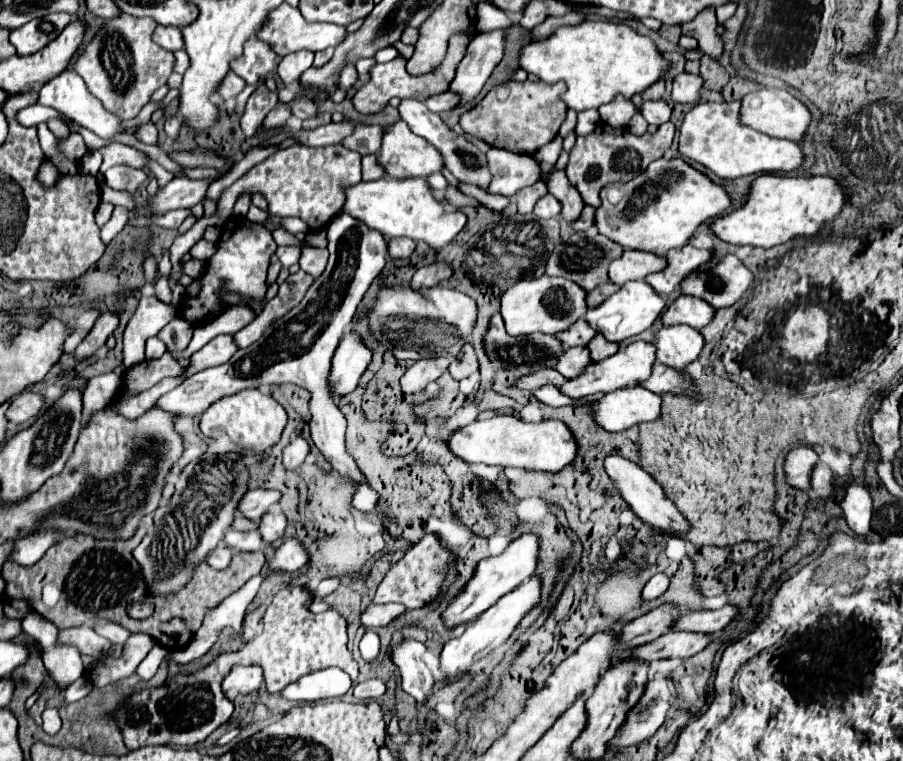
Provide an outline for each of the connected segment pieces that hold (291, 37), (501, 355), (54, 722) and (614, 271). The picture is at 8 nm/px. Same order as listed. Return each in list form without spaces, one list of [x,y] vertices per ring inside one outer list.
[[[282,3],[278,9],[274,9],[270,13],[268,23],[262,27],[262,31],[258,33],[258,39],[266,41],[268,45],[272,45],[272,49],[284,57],[288,53],[300,51],[300,49],[308,49],[308,51],[322,51],[328,47],[336,47],[340,45],[340,41],[344,41],[346,37],[346,27],[344,25],[332,25],[332,23],[308,23],[304,21],[302,13],[298,7],[290,7],[288,3]]]
[[[496,313],[490,321],[490,329],[486,333],[486,351],[492,359],[492,363],[500,369],[508,369],[512,373],[520,373],[520,375],[528,375],[546,367],[554,367],[556,365],[556,357],[560,357],[560,353],[564,353],[566,345],[554,337],[554,335],[544,335],[544,333],[534,333],[534,335],[526,335],[526,337],[510,337],[504,329],[504,321],[502,317]]]
[[[56,708],[45,709],[42,713],[42,729],[49,735],[55,735],[61,728],[62,721]]]
[[[626,249],[620,259],[612,261],[612,265],[608,269],[608,275],[610,275],[612,283],[624,285],[624,281],[646,279],[648,275],[664,269],[664,265],[666,265],[666,259],[656,257],[654,253]]]

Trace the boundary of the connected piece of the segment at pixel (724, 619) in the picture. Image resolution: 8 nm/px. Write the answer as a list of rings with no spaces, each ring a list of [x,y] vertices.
[[[728,605],[728,609],[716,609],[716,611],[706,611],[706,609],[696,609],[680,615],[676,621],[674,629],[684,629],[684,631],[700,631],[700,633],[716,633],[722,631],[732,619],[740,615],[736,605]]]

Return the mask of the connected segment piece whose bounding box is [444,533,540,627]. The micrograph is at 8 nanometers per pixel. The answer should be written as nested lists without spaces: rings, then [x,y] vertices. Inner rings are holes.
[[[524,533],[522,537],[518,537],[516,541],[512,541],[504,553],[496,555],[496,557],[486,557],[478,563],[474,577],[470,579],[470,583],[466,585],[466,589],[454,597],[448,605],[448,609],[444,611],[444,621],[448,627],[460,625],[470,621],[474,615],[486,611],[490,605],[494,605],[502,595],[506,595],[508,591],[516,589],[522,581],[530,579],[534,575],[534,569],[538,565],[538,553],[540,553],[540,539],[536,535]]]

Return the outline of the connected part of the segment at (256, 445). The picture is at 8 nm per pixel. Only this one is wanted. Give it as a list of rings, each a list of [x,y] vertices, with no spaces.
[[[246,389],[236,395],[222,397],[222,399],[214,401],[206,409],[206,413],[200,417],[200,429],[204,435],[214,437],[214,439],[226,435],[234,443],[252,447],[258,453],[266,451],[268,447],[272,447],[280,441],[280,435],[282,435],[286,423],[288,423],[286,409],[270,393],[262,393],[260,389]]]

